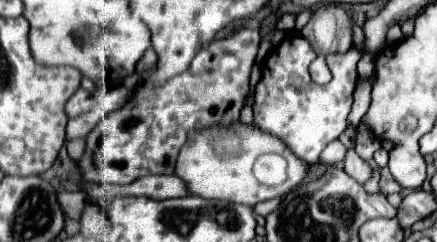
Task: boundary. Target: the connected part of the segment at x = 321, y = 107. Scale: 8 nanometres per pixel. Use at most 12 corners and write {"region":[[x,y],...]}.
{"region":[[304,37],[264,61],[254,123],[302,161],[346,129],[360,53],[326,55]]}

